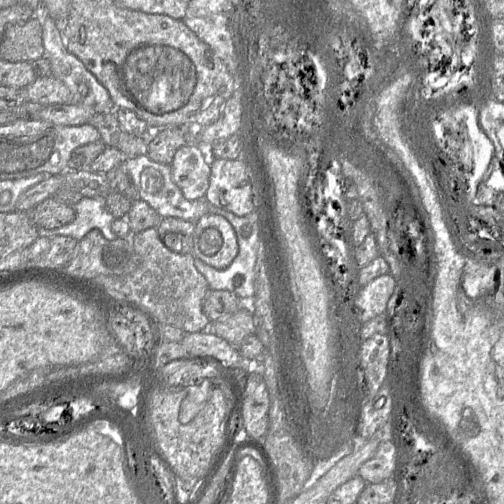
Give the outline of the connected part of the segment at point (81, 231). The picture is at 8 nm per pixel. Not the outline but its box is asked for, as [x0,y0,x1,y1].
[38,196,117,241]

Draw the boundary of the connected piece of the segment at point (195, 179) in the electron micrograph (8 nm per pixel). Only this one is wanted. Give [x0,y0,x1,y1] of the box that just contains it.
[170,143,210,199]

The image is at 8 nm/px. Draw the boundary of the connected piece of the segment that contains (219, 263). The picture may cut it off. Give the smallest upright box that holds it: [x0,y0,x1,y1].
[191,213,238,270]

